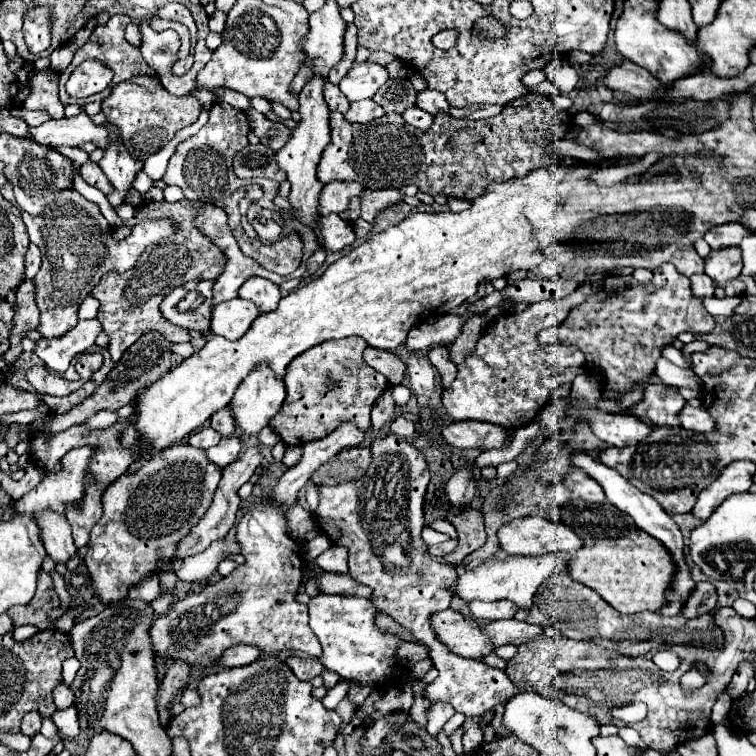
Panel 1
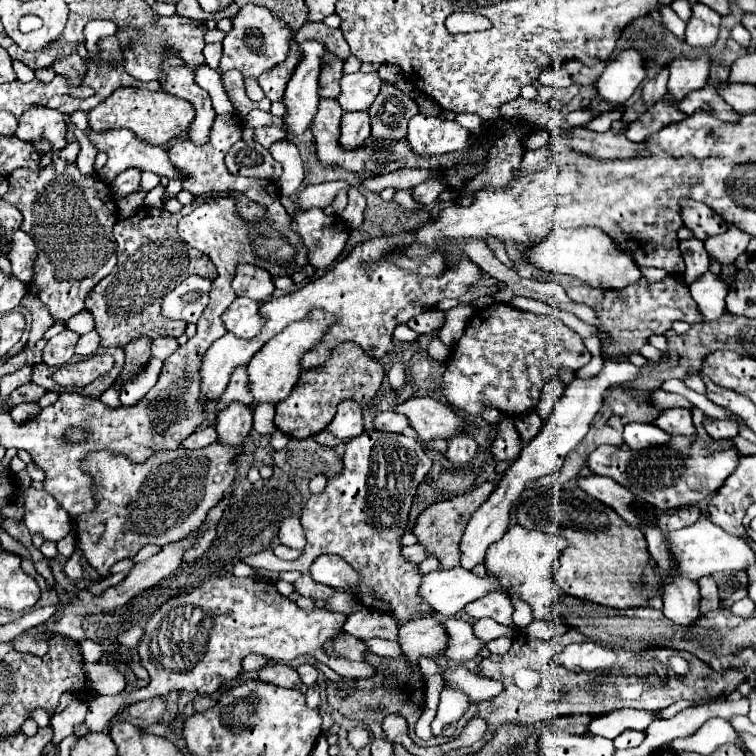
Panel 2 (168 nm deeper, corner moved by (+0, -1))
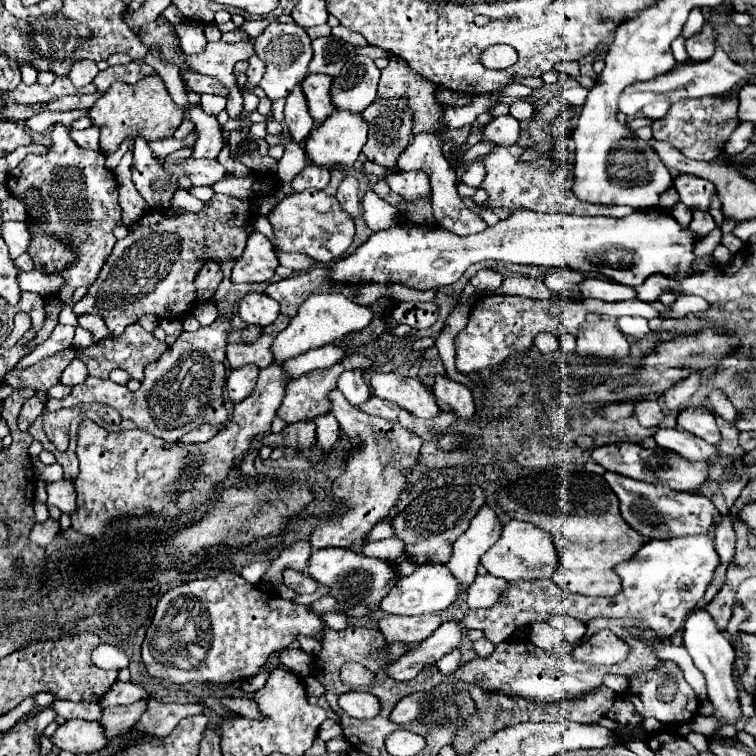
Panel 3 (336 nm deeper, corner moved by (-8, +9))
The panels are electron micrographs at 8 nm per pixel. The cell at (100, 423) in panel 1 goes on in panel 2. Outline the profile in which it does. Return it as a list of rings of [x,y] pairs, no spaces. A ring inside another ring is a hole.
[[[112,384],[110,390],[104,390],[104,394],[100,396],[100,400],[102,400],[106,406],[120,406],[118,394],[120,394],[120,387],[117,387],[116,384]]]

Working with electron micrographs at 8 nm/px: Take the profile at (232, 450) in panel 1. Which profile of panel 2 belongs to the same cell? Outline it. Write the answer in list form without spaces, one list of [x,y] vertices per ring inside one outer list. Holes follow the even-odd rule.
[[[232,402],[232,406],[226,406],[218,414],[218,438],[224,444],[236,446],[242,444],[252,430],[252,412],[242,402]]]

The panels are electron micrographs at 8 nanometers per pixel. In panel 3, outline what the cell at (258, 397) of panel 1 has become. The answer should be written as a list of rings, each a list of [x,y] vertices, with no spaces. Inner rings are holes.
[[[314,294],[298,308],[296,316],[290,320],[290,324],[274,338],[272,344],[272,356],[274,364],[282,364],[290,358],[296,358],[300,354],[306,354],[312,348],[322,348],[348,332],[356,332],[372,320],[372,310],[368,306],[360,306],[350,302],[344,294]]]

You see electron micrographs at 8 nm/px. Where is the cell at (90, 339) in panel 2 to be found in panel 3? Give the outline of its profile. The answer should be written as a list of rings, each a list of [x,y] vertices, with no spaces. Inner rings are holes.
[[[78,326],[76,328],[76,336],[74,336],[74,348],[86,348],[90,344],[94,344],[94,336]]]

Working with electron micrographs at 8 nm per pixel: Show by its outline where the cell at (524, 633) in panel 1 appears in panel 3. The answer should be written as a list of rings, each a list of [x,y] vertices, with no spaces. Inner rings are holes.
[[[448,620],[428,640],[420,642],[418,646],[412,646],[412,650],[404,654],[398,662],[388,664],[386,670],[394,680],[412,680],[424,666],[434,664],[444,654],[458,648],[462,638],[464,638],[462,624],[458,620]]]

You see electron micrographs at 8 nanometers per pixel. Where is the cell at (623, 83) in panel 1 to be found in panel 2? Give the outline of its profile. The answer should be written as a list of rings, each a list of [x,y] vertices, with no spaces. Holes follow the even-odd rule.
[[[704,86],[700,90],[694,90],[692,94],[688,94],[678,108],[686,114],[694,114],[696,110],[708,110],[708,114],[712,114],[714,118],[720,118],[722,122],[738,122],[742,118],[740,112],[732,110],[720,96],[716,90],[712,90],[712,86]]]

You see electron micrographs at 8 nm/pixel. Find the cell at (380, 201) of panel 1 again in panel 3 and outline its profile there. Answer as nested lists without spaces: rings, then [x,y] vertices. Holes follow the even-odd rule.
[[[350,174],[350,176],[346,176],[346,178],[344,178],[344,182],[340,184],[338,194],[336,194],[336,198],[338,198],[340,206],[342,206],[342,208],[352,216],[352,218],[360,216],[362,200],[360,200],[360,192],[358,192],[358,188],[360,188],[358,180]]]

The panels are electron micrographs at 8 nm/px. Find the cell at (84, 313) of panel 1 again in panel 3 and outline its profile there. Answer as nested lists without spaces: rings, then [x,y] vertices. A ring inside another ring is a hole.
[[[82,314],[82,316],[78,316],[78,324],[94,334],[94,342],[108,338],[108,328],[104,328],[104,320],[100,320],[100,316]]]

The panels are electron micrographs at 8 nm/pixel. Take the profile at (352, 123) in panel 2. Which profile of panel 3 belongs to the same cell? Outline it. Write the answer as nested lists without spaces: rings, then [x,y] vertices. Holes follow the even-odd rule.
[[[336,110],[306,140],[306,154],[318,166],[352,166],[366,144],[368,122],[362,114]]]

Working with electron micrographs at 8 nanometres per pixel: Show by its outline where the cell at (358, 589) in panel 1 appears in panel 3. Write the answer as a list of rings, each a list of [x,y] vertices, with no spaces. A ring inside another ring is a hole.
[[[284,570],[282,576],[284,576],[284,584],[296,590],[298,594],[314,594],[318,588],[318,582],[314,578],[298,570]]]

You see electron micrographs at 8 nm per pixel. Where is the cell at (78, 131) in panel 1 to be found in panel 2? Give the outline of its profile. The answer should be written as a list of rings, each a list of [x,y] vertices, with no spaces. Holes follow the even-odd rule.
[[[88,130],[86,132],[88,138],[96,144],[96,148],[100,152],[108,152],[108,162],[104,166],[104,170],[98,172],[98,176],[106,182],[112,182],[122,170],[126,168],[140,168],[140,170],[150,170],[158,176],[166,176],[168,180],[184,180],[184,174],[180,174],[180,170],[176,170],[176,166],[172,166],[170,158],[168,158],[168,152],[164,146],[152,146],[152,144],[146,144],[142,142],[136,134],[132,134],[132,130],[108,130],[108,132],[92,132]]]

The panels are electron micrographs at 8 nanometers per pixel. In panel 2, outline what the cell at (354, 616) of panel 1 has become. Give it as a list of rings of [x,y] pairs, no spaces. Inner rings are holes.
[[[340,634],[340,638],[334,640],[334,650],[336,650],[336,656],[342,656],[342,658],[350,658],[350,660],[362,660],[364,654],[368,652],[368,648],[364,646],[362,640],[350,636],[350,634]]]

